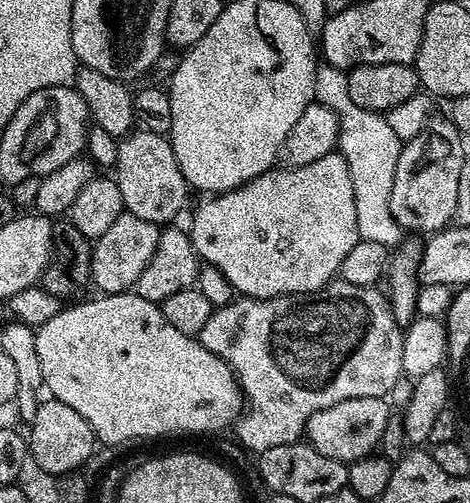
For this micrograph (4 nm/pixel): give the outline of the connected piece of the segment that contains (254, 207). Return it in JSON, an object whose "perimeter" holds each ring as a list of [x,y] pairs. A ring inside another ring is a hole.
{"perimeter":[[[335,150],[324,154],[322,158],[308,162],[306,165],[275,167],[269,172],[260,174],[252,178],[247,184],[241,184],[238,188],[233,188],[231,192],[219,192],[211,195],[194,212],[194,221],[188,225],[190,240],[194,244],[194,251],[205,263],[211,264],[224,274],[234,287],[235,293],[242,296],[253,296],[256,300],[267,300],[273,296],[296,296],[304,292],[315,292],[323,288],[325,284],[331,283],[338,276],[340,262],[356,246],[358,231],[356,230],[356,198],[352,194],[352,174],[348,174],[348,162],[343,158],[342,153]]]}

